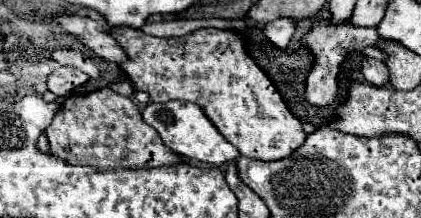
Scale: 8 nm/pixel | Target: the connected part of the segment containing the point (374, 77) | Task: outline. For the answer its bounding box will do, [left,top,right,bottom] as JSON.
[361,59,389,85]

